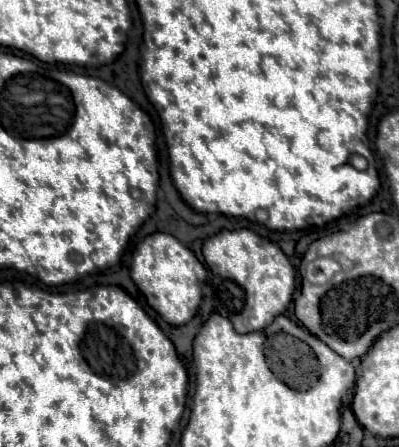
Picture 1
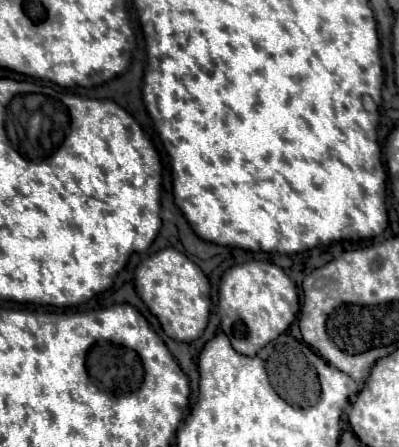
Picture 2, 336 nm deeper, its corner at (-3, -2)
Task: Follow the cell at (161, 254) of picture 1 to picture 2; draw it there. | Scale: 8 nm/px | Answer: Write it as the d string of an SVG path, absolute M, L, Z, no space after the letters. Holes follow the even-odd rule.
M164 248L136 268L136 292L158 318L166 336L176 342L192 342L202 336L210 316L210 282L204 272L174 248Z

